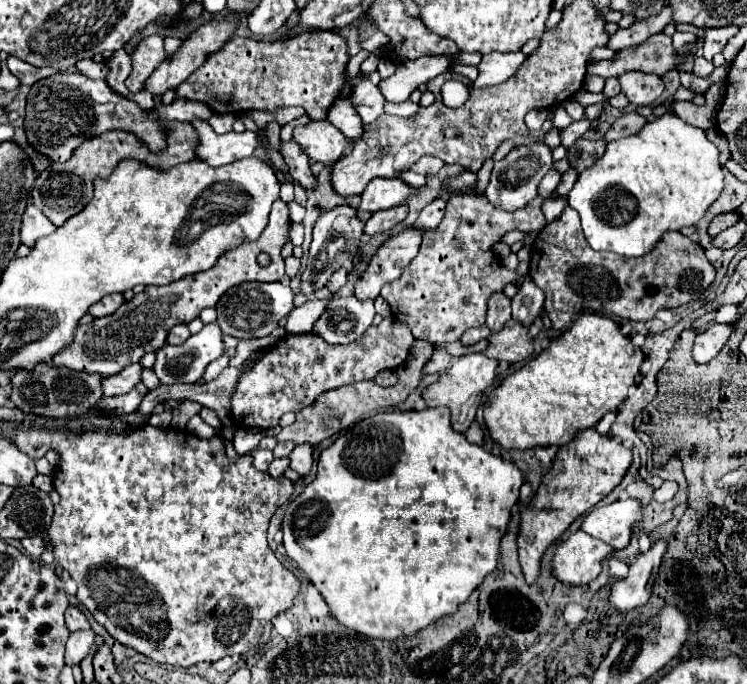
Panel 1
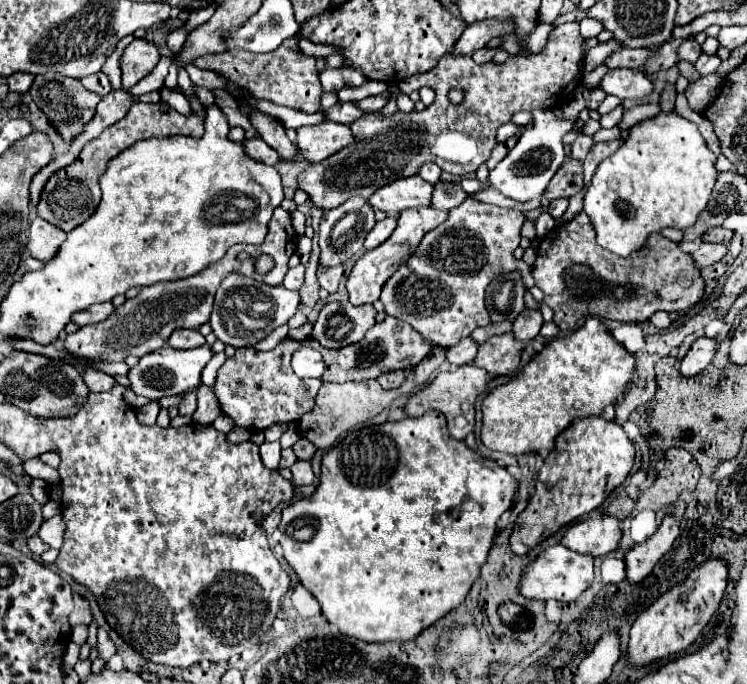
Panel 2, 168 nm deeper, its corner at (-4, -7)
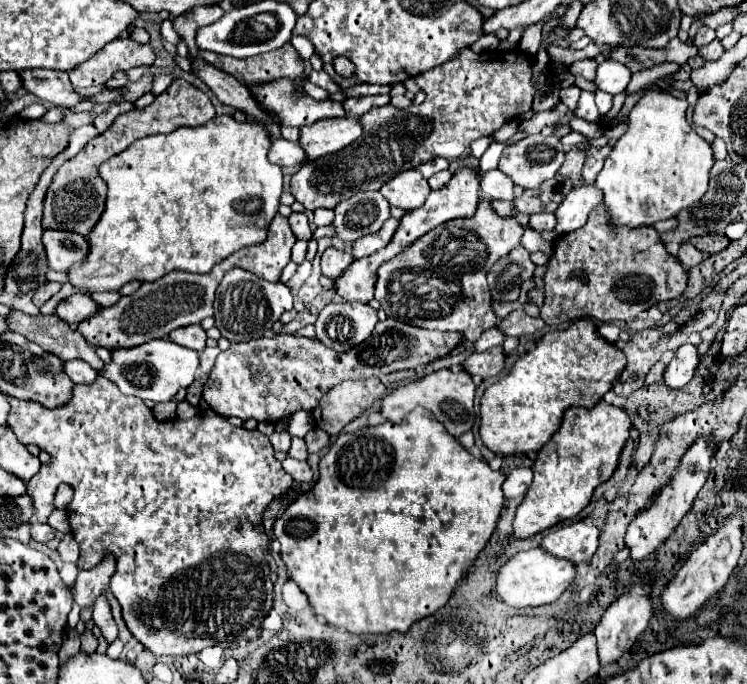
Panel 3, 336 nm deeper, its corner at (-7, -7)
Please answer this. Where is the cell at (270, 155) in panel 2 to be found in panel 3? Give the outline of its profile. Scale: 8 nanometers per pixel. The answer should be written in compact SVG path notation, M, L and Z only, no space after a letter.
M277 138L269 148L269 162L277 166L297 166L303 162L305 152L297 142L289 142L285 138Z

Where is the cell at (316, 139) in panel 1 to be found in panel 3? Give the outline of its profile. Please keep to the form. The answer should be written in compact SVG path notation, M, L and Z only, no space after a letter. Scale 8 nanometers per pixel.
M327 118L303 126L299 144L311 158L333 154L361 136L361 126L355 118Z

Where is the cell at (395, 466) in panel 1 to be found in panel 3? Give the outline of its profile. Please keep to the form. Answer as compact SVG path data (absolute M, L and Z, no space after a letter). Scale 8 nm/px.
M423 406L409 412L409 416L399 424L383 422L373 428L363 428L353 434L337 436L337 440L331 444L329 452L321 458L319 472L321 474L319 474L315 488L301 494L293 504L287 506L283 516L277 518L273 532L281 544L281 558L289 570L291 580L297 582L297 586L309 596L309 602L311 602L315 614L323 616L327 620L327 624L343 628L355 636L407 632L415 622L441 610L453 596L453 590L457 588L457 584L463 580L465 570L473 564L473 558L477 558L479 552L483 550L483 546L489 542L489 538L497 526L499 512L505 502L505 496L501 490L501 484L505 482L505 474L491 470L485 460L473 458L453 436L449 436L445 432L443 424Z

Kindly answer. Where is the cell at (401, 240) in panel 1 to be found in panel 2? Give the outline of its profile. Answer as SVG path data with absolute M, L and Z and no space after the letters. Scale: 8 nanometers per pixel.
M434 206L432 208L410 208L406 212L400 212L398 214L398 226L392 232L390 240L386 240L384 244L380 244L378 248L370 250L370 252L364 252L358 258L358 262L354 264L354 268L352 268L352 272L346 280L346 290L348 290L350 304L360 306L360 304L376 302L380 298L380 290L386 284L386 280L396 272L396 268L402 262L406 262L414 254L414 250L418 248L424 234L430 232L432 228L436 228L438 224L442 224L446 220L446 216L448 216L446 210L436 210Z

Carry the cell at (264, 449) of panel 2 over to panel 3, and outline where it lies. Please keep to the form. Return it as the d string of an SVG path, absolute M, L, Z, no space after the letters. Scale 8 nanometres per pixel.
M273 432L269 436L271 440L271 446L275 452L287 452L289 450L289 444L291 444L291 436L287 432Z

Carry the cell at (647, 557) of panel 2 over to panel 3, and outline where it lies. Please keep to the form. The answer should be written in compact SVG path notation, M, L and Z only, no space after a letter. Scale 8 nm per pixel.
M699 438L687 450L687 454L681 458L681 464L671 480L671 486L663 488L661 494L655 498L655 502L649 504L641 514L637 514L635 520L629 524L627 534L625 534L625 544L631 552L631 560L645 560L651 552L655 552L675 532L681 518L691 510L697 492L705 484L707 472L713 468L713 456L715 456L713 444L709 444L709 440L705 440L705 438Z

